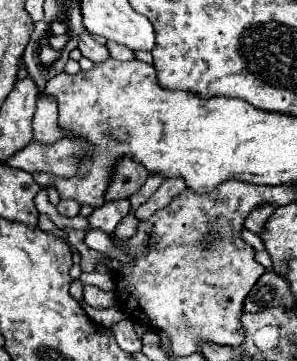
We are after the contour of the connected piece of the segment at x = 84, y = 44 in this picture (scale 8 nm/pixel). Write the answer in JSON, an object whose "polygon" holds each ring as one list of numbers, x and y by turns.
{"polygon":[[84,32,84,34,80,36,80,44,78,44,78,48,80,48,82,56,84,56,84,58,88,58,88,60,92,60,94,64,104,62,106,58,110,58,108,48,106,48,106,46,102,46,102,44,98,44,98,42,94,42,94,40,90,38,90,34,88,34,88,32]]}

